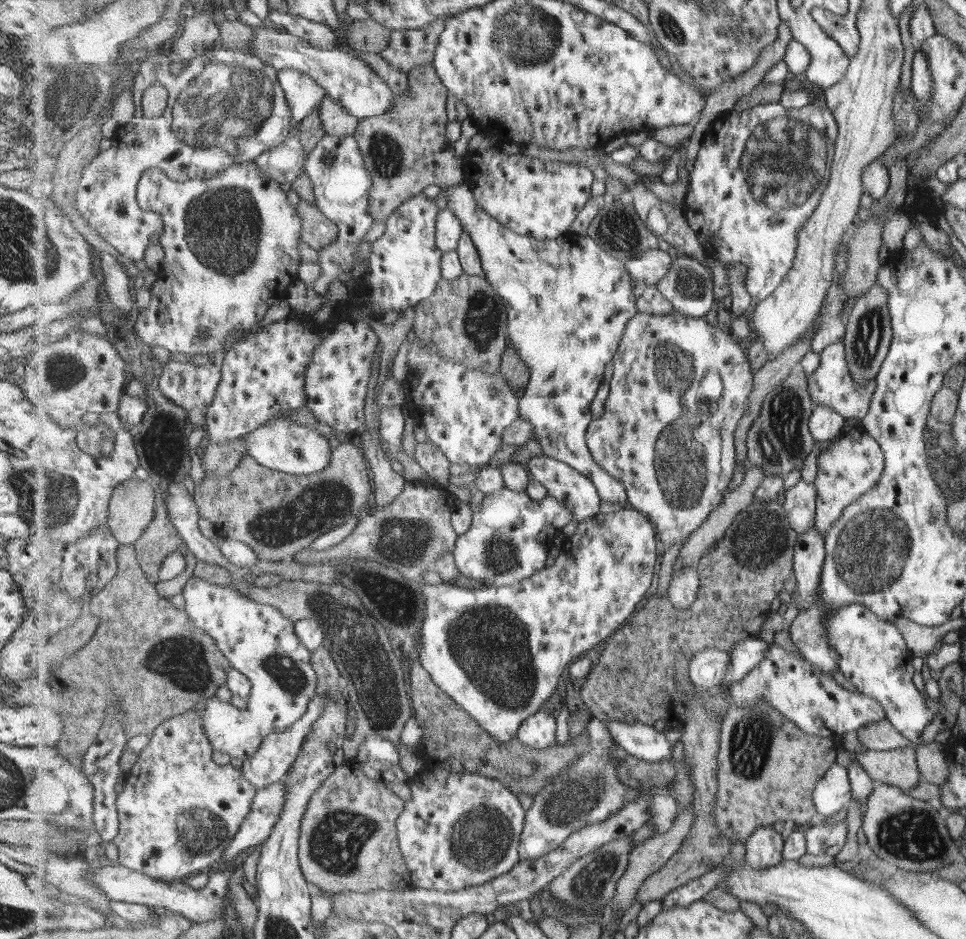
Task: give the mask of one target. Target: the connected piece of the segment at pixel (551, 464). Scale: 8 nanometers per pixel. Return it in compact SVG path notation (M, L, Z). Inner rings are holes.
M541 454L539 457L530 459L526 466L531 476L546 487L547 494L551 494L553 498L563 502L573 512L577 523L587 520L587 518L596 515L601 510L603 498L599 496L599 490L597 490L595 483L591 482L587 475L581 474L581 472L575 470L575 467L567 464L567 462Z

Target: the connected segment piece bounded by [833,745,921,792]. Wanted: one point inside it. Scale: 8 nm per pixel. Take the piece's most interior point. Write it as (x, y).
(896, 767)

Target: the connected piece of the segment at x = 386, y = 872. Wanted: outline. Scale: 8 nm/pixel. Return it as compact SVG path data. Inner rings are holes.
M357 757L344 759L331 776L322 782L311 797L304 814L300 830L300 863L307 882L329 893L339 891L361 891L369 893L375 889L409 889L409 882L403 881L406 871L403 854L397 838L397 818L403 813L405 801L385 783L367 777L359 766Z

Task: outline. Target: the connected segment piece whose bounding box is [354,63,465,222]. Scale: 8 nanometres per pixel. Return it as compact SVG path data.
M433 63L409 70L408 79L408 94L395 94L395 109L382 116L363 119L354 135L374 183L370 193L371 216L376 222L386 221L399 206L422 194L427 186L448 189L465 180L465 161L455 158L453 146L445 136L449 123L445 106L447 94L451 92L439 78Z

